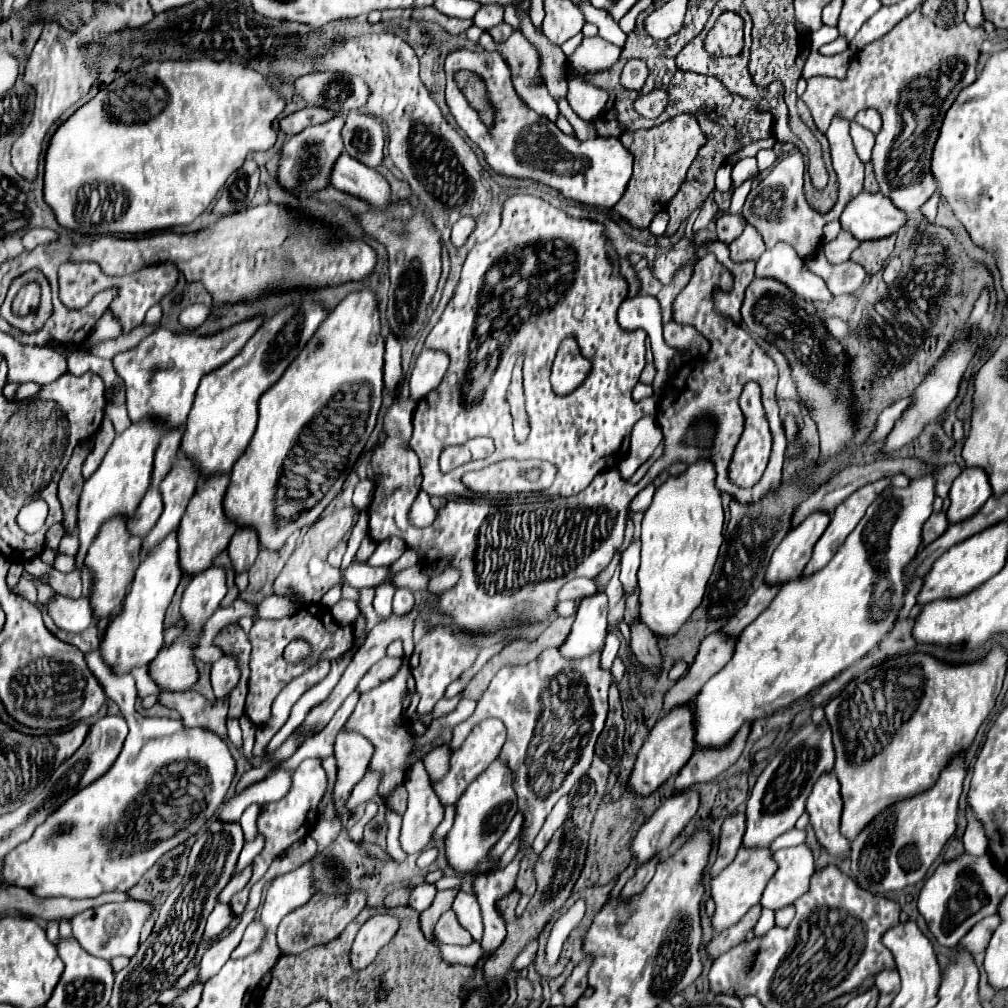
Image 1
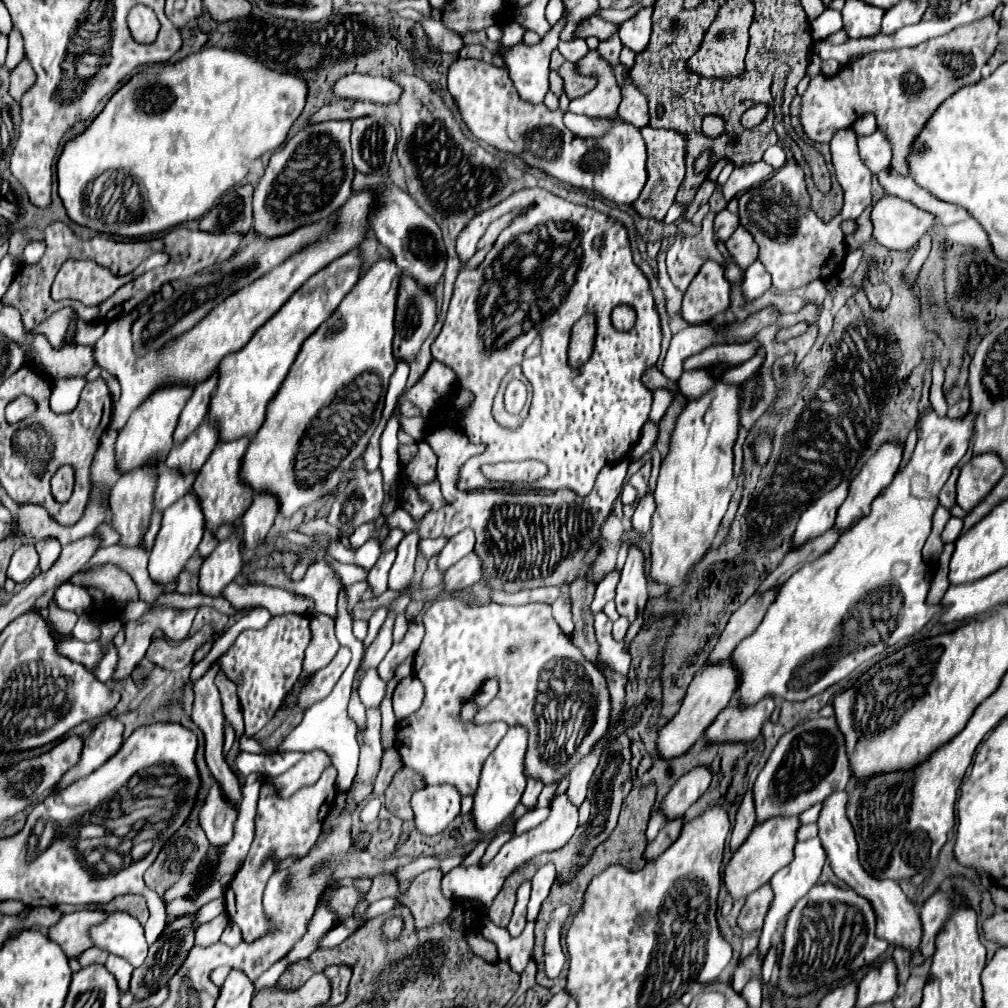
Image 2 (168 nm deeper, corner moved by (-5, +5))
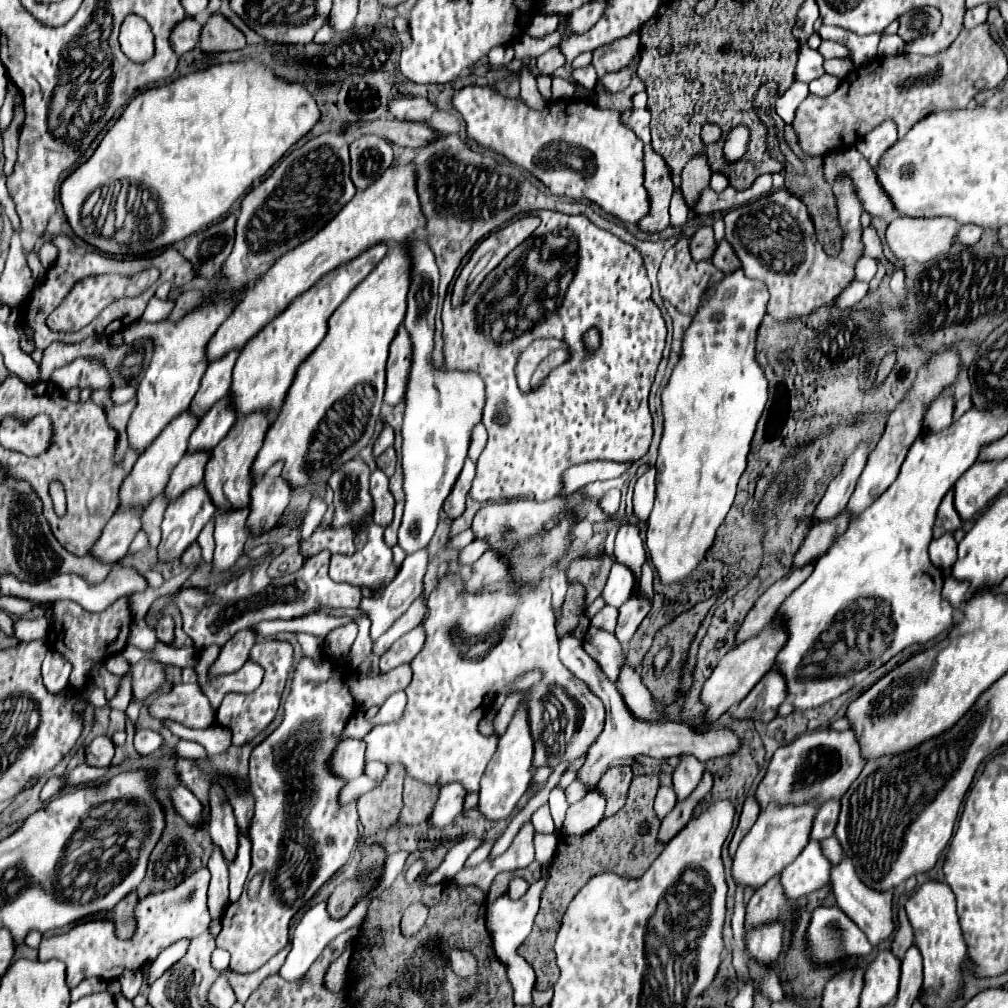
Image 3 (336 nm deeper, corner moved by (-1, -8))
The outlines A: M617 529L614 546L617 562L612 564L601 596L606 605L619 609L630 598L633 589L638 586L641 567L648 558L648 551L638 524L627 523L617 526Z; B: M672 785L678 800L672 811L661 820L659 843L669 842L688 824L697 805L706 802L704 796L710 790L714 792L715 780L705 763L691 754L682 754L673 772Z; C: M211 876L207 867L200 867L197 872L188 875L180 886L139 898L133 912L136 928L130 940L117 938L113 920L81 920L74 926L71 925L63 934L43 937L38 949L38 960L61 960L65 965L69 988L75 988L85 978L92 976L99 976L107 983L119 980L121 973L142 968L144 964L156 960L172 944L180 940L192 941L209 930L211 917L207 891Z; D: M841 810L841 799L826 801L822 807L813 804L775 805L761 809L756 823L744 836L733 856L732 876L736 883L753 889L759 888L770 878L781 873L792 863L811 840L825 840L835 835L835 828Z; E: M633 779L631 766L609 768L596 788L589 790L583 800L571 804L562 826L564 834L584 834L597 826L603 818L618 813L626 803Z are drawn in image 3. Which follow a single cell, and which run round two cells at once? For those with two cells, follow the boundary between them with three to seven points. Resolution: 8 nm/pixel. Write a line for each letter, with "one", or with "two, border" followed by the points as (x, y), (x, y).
A: two, border (617, 561), (625, 565), (637, 580)
B: two, border (705, 768), (695, 788), (685, 798), (678, 800)
C: one
D: two, border (819, 807), (813, 817), (809, 834), (810, 838)
E: two, border (595, 788), (604, 797), (606, 803), (603, 817)

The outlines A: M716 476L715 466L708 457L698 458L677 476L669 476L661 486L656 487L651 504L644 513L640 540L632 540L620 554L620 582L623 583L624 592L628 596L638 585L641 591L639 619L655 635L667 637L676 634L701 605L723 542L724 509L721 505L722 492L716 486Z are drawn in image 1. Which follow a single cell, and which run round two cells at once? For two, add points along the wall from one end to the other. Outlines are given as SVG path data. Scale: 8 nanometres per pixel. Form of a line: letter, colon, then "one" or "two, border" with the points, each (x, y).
A: two, border (640, 540), (641, 546), (637, 570), (638, 584)

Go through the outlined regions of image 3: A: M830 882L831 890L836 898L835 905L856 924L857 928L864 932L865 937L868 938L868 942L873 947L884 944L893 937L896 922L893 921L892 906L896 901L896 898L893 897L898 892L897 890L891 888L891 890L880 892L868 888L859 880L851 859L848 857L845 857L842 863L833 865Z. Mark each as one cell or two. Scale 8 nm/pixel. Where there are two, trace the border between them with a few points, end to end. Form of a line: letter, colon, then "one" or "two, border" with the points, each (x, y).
A: one

